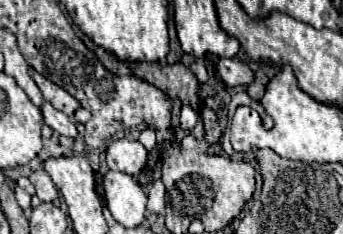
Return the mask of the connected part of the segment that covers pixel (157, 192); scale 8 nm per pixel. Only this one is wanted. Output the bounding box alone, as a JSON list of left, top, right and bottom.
[148,181,166,215]

